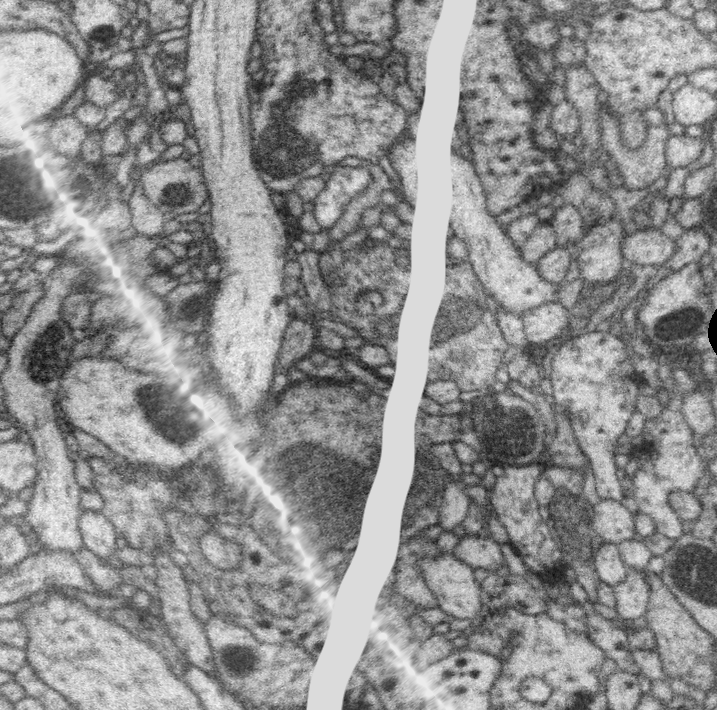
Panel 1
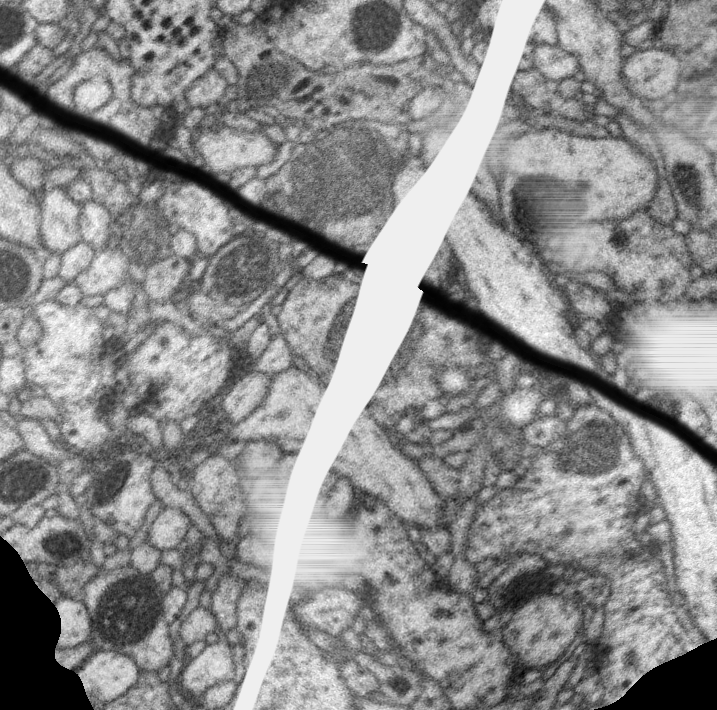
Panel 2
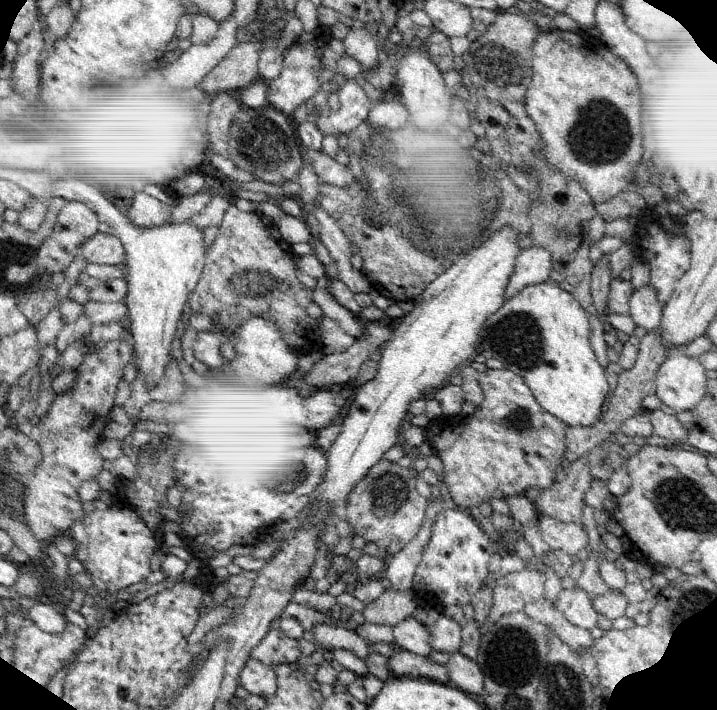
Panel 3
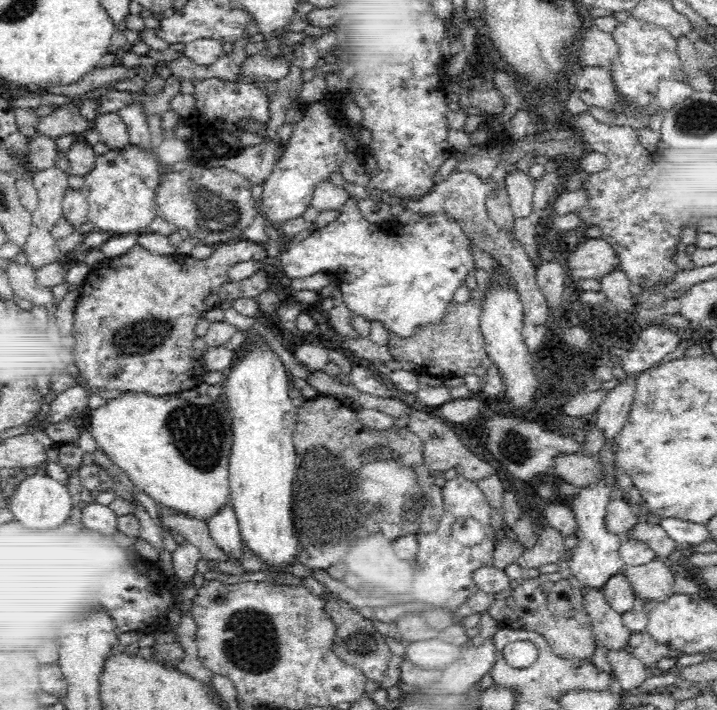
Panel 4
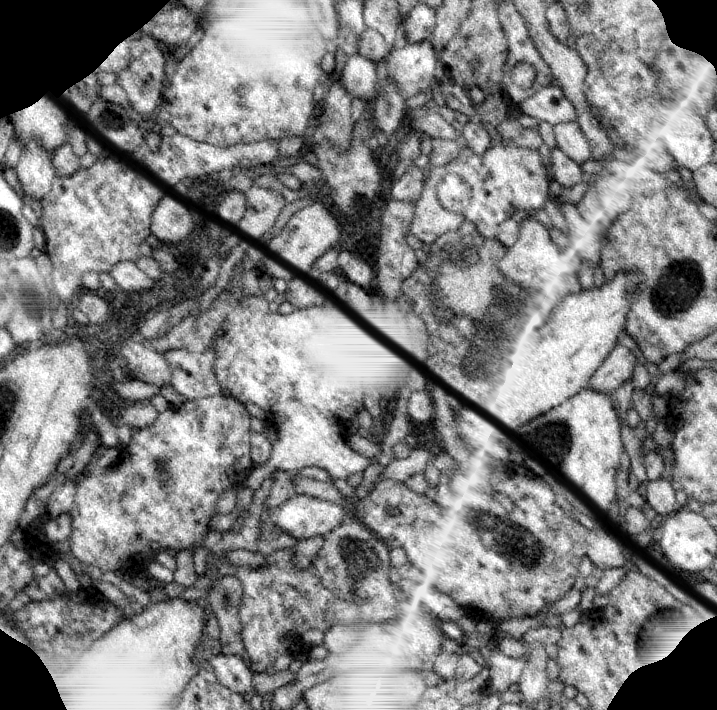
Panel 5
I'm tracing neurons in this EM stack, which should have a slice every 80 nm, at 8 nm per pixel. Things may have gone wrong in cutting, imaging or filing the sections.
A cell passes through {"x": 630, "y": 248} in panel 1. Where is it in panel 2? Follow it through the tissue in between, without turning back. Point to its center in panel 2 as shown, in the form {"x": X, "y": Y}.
{"x": 169, "y": 529}

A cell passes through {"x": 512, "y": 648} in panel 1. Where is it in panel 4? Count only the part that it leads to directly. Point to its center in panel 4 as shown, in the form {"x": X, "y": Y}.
{"x": 538, "y": 689}

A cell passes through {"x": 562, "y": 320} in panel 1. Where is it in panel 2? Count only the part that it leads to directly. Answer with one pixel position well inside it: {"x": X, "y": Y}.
{"x": 238, "y": 401}

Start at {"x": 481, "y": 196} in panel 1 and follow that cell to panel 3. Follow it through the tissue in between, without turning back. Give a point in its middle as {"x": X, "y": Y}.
{"x": 164, "y": 264}

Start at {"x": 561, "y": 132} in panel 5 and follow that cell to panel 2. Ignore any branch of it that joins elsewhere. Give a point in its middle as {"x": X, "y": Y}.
{"x": 209, "y": 89}

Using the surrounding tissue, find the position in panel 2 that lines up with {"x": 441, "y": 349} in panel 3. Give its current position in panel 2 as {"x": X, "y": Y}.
{"x": 521, "y": 281}

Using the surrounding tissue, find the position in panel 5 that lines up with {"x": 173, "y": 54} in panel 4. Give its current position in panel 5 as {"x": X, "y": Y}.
{"x": 252, "y": 697}

